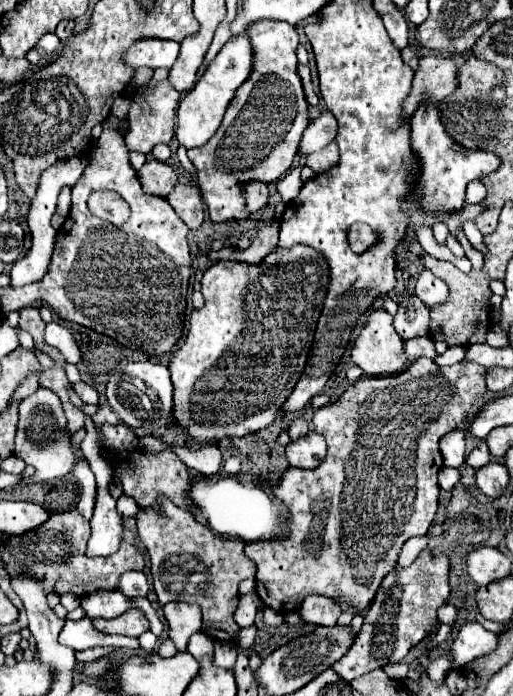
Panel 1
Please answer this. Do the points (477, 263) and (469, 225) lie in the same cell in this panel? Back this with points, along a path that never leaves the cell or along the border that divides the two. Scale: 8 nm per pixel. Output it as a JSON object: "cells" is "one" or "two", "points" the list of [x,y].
{"cells":"two","points":[[462,227],[465,231],[465,235],[470,244],[476,250],[480,251],[484,255]]}

